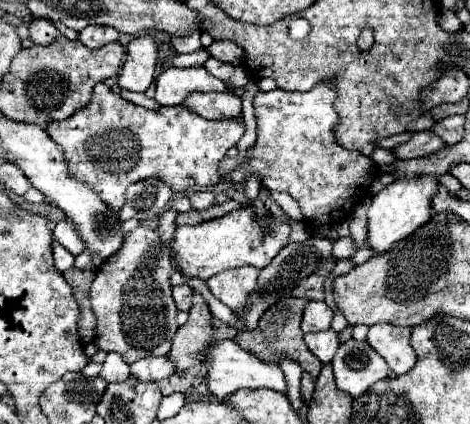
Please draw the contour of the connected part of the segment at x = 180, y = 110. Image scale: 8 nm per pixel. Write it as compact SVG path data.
M97 84L97 86L93 88L89 106L77 110L77 114L71 114L71 116L65 118L65 120L57 120L57 122L47 124L47 126L45 126L45 132L49 134L49 138L53 138L57 144L63 146L63 150L65 150L65 160L69 160L69 176L71 176L71 178L77 178L77 180L81 180L81 182L85 182L87 186L91 186L91 188L95 190L95 194L101 196L101 200L103 200L111 210L119 212L119 210L123 208L123 204L125 204L125 190L127 190L131 184L135 184L135 182L139 182L139 180L145 180L145 178L149 178L149 176L161 178L161 180L163 180L171 190L175 190L177 194L183 194L183 192L189 190L189 188L207 188L207 186L219 184L219 182L221 182L221 174L217 172L219 160L221 160L221 158L227 154L227 150L233 148L233 146L239 142L239 138L245 134L245 124L243 124L241 120L205 120L205 118L201 118L199 114L191 112L191 110L185 108L185 106L159 108L157 112L155 112L155 110L147 110L147 108L141 108L141 106L137 106L137 104L131 104L131 102L123 100L119 94L113 94L105 84Z

